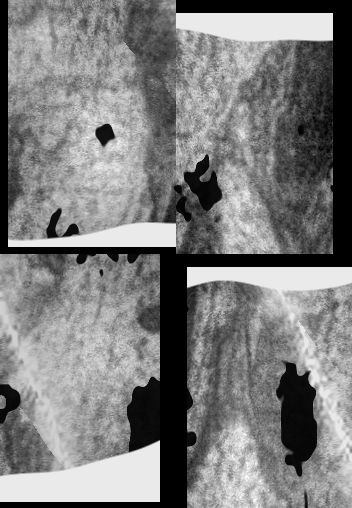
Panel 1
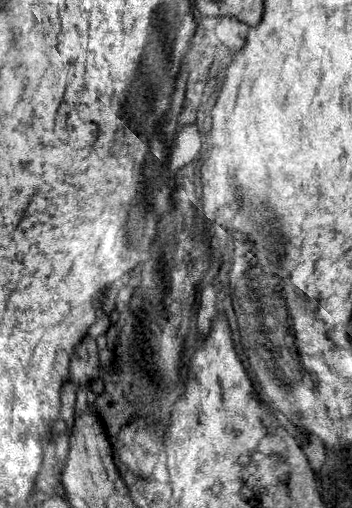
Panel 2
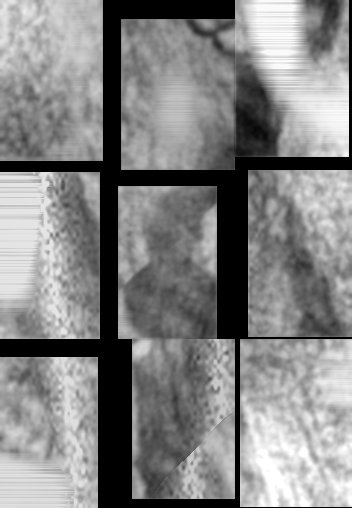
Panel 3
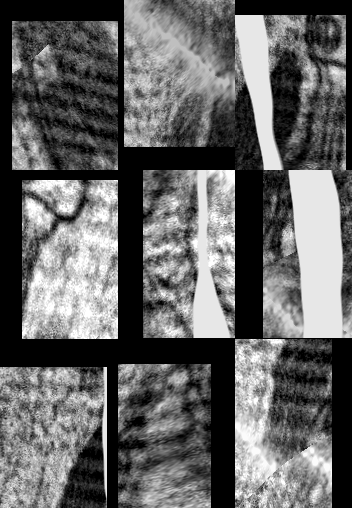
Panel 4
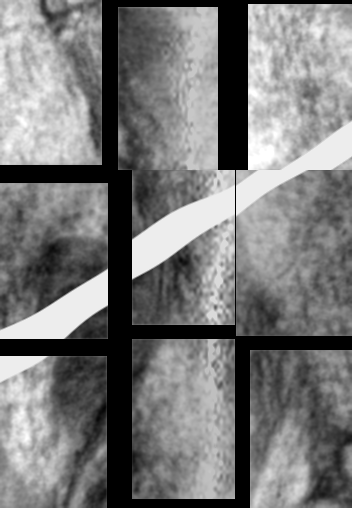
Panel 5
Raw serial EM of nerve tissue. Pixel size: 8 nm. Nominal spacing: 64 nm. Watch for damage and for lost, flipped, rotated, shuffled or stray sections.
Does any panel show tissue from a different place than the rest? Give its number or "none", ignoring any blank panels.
none

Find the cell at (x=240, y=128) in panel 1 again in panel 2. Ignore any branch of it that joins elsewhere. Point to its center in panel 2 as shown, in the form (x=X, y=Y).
(x=85, y=362)

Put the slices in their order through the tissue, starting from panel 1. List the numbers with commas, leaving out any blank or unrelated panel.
1, 5, 2, 3, 4

